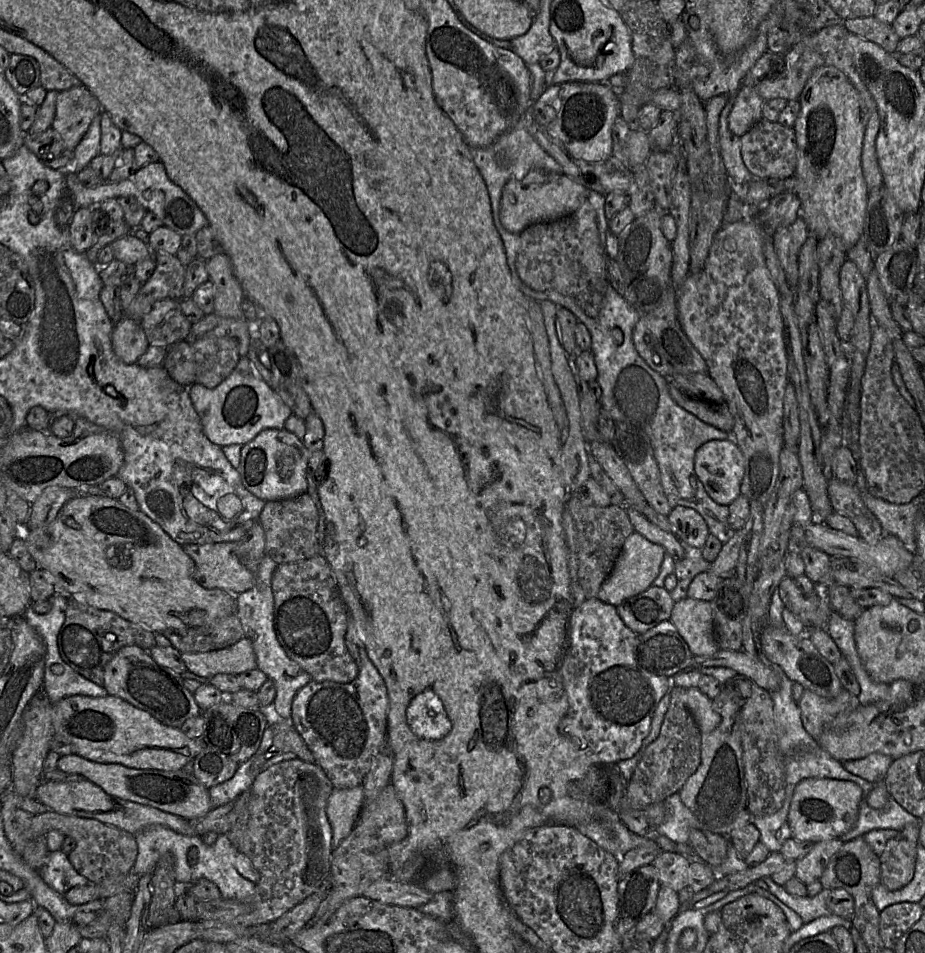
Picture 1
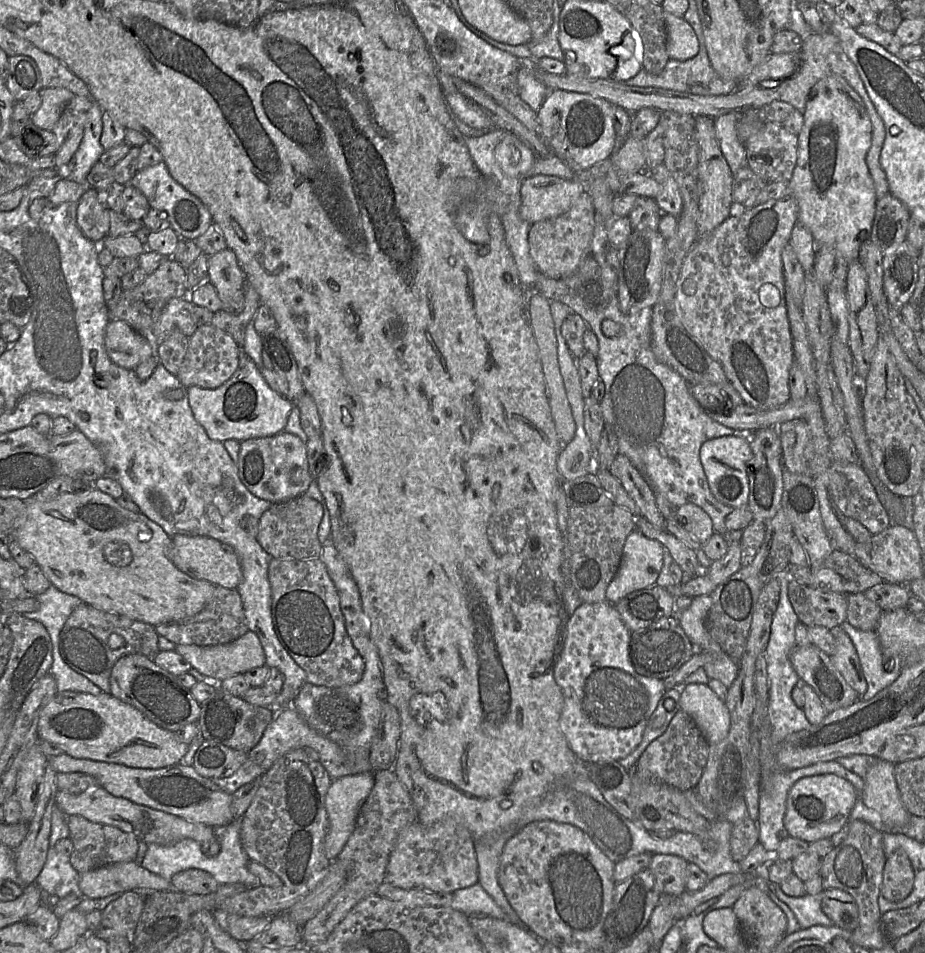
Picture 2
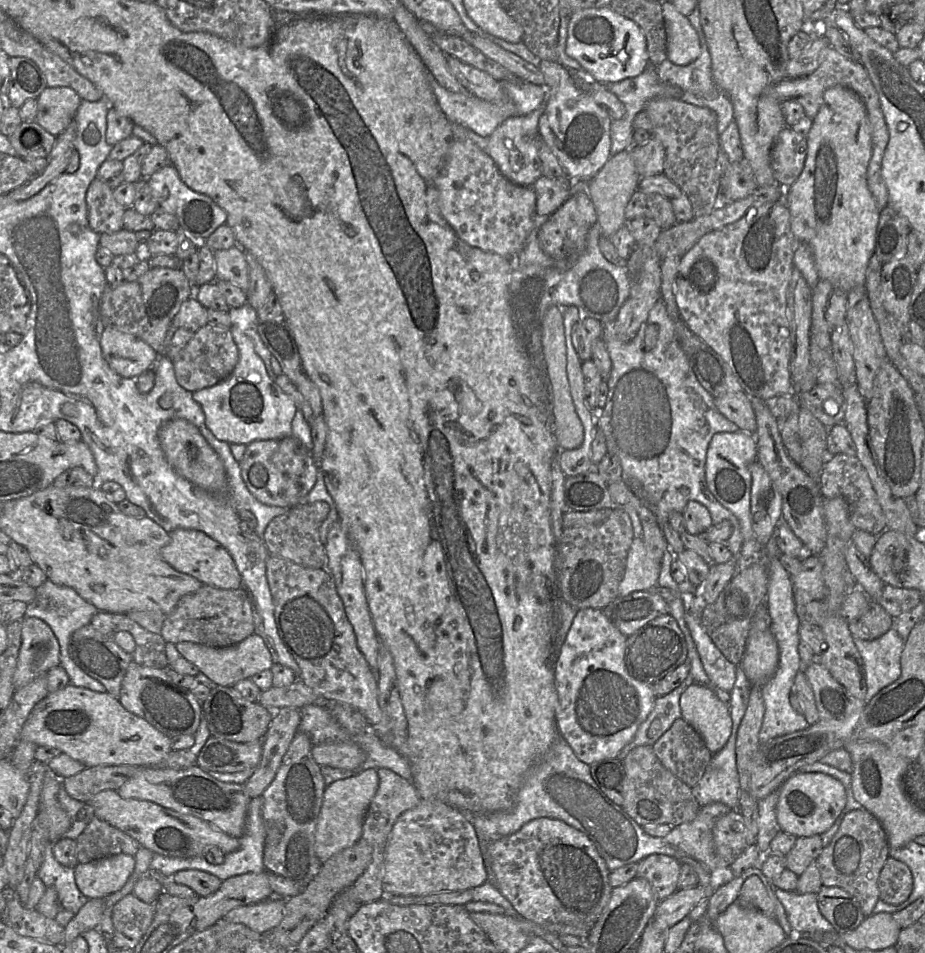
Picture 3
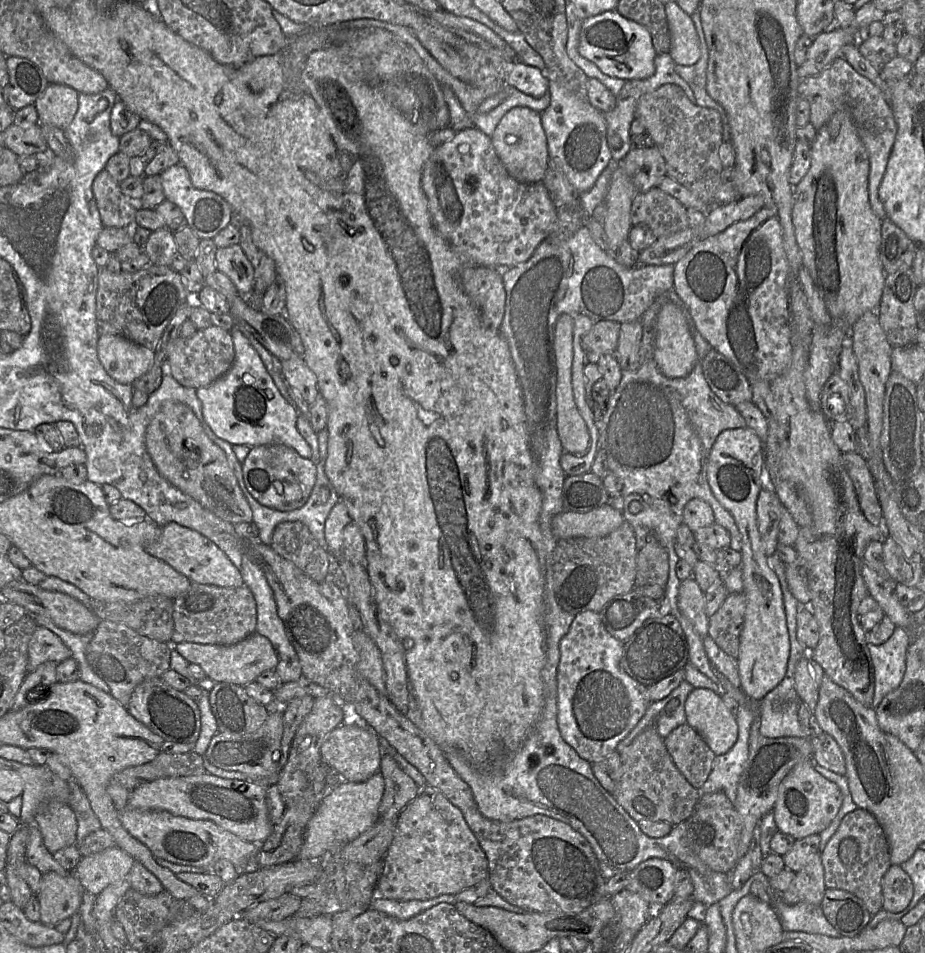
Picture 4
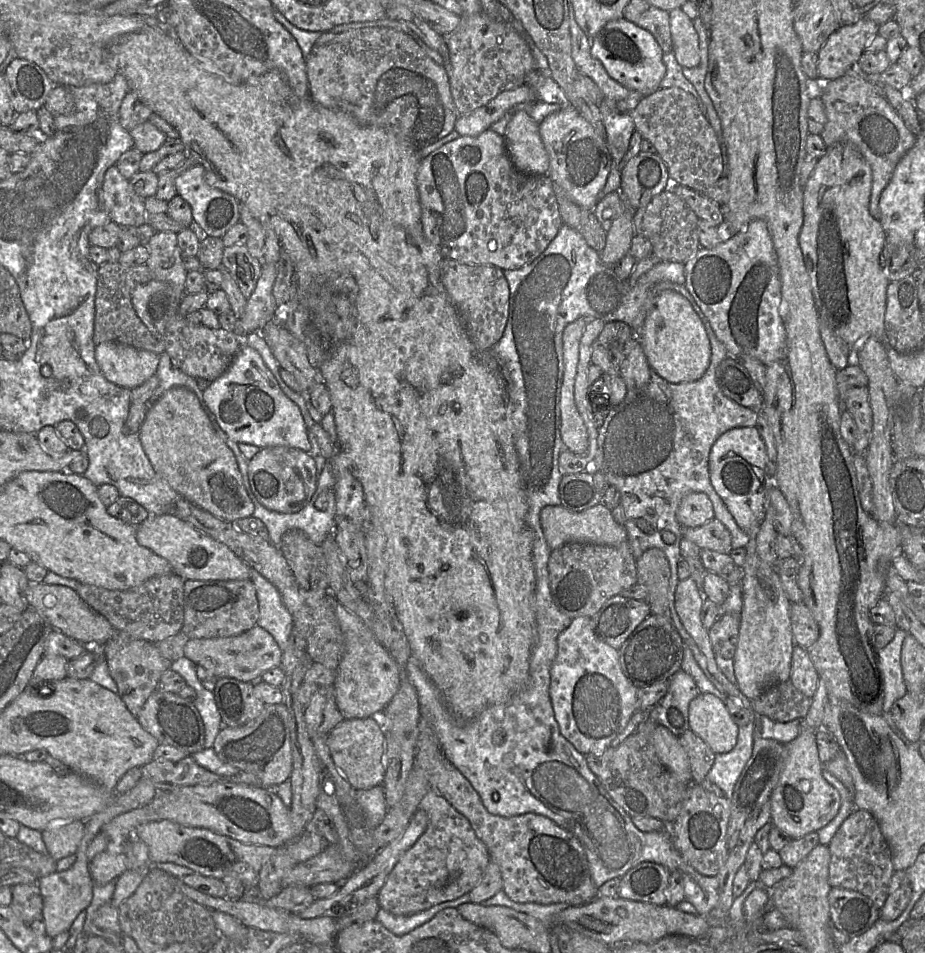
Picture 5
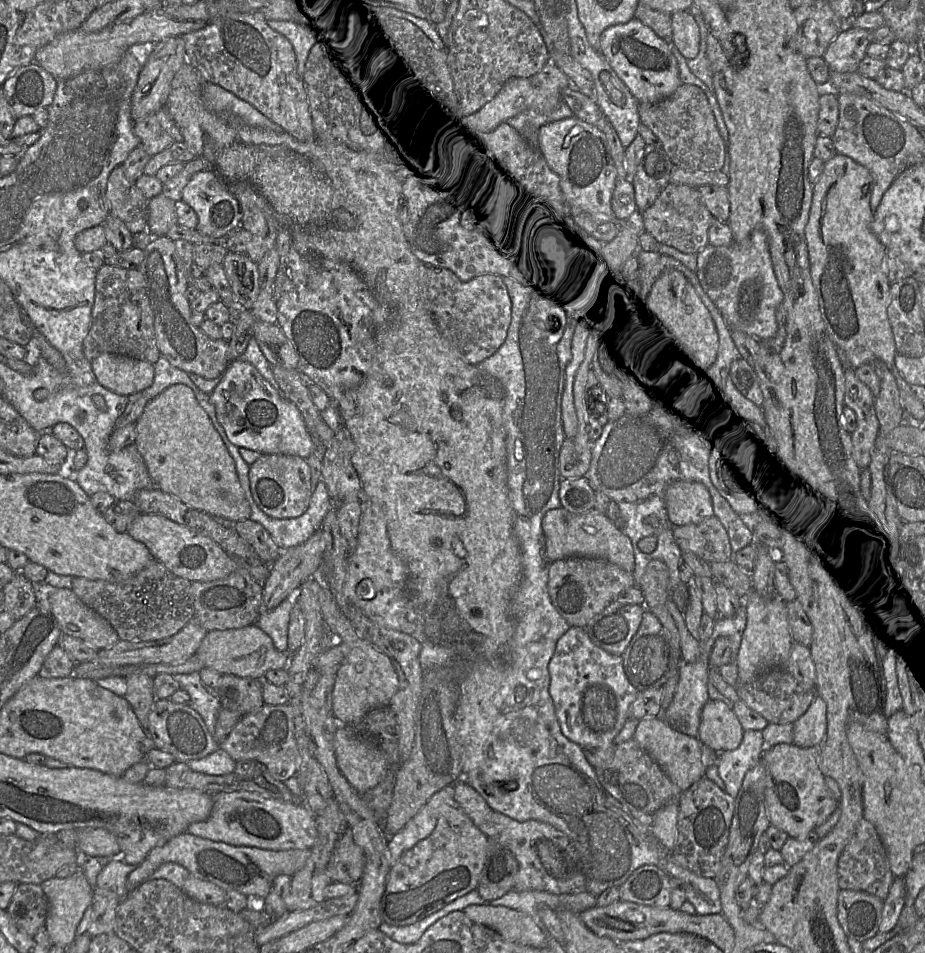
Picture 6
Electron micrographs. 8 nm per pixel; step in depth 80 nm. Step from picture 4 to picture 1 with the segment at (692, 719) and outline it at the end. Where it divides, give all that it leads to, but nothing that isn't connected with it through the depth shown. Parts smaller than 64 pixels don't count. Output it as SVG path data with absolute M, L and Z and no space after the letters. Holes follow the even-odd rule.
M698 687L686 689L686 706L701 734L708 734L721 723L721 715L713 708L713 701Z

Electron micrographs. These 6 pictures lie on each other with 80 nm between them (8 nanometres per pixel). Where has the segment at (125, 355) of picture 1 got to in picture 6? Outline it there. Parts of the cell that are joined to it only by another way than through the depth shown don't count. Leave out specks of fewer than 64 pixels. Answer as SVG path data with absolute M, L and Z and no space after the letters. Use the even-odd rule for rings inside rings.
M103 353L92 362L98 382L106 389L123 396L149 388L155 375L154 364L127 356Z

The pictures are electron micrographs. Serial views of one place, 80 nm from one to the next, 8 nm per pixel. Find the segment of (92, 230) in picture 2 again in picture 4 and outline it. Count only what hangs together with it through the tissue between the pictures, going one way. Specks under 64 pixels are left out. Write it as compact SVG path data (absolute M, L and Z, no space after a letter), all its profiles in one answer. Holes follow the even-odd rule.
M106 169L95 177L92 191L104 227L133 228L138 210L134 202L121 191L120 184Z

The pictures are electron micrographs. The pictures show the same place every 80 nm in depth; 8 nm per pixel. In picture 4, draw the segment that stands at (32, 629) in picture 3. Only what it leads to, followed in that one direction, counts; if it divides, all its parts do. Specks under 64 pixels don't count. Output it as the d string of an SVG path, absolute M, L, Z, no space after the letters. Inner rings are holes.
M38 626L29 642L27 670L32 672L44 662L59 663L71 656L71 650L59 636L48 628Z

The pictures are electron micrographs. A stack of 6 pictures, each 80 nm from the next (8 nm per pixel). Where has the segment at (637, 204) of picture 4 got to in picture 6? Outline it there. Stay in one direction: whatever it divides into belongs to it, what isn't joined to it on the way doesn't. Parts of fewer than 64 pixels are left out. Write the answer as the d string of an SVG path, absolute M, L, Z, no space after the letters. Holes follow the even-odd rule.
M669 184L654 204L642 213L644 232L658 243L657 252L678 261L682 254L698 255L708 245L708 230L712 215L700 201L697 189L684 185Z

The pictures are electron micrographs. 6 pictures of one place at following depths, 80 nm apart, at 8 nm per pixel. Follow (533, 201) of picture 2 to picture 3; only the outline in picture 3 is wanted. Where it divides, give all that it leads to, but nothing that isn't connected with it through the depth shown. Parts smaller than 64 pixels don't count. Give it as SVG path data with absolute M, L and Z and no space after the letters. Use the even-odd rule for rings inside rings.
M541 175L532 185L536 194L536 216L548 217L571 195L574 182L561 182Z

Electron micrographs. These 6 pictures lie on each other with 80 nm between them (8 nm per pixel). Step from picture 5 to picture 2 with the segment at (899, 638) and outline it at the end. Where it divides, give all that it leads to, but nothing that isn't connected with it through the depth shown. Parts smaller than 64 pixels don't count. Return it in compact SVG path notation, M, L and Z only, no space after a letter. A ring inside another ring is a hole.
M847 620L840 626L855 646L867 682L867 691L861 696L861 700L870 700L899 677L902 657L894 656L884 665L884 656L875 631L859 630Z

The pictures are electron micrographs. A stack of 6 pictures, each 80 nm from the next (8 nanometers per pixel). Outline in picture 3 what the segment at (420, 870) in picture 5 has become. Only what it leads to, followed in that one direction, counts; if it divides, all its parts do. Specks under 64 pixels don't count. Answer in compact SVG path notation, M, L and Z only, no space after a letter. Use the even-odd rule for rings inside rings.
M420 800L416 807L405 811L397 819L392 829L385 855L383 876L383 889L385 896L423 896L438 892L462 891L466 889L473 889L477 886L480 886L481 884L485 884L487 880L488 875L484 863L484 858L480 849L480 843L475 833L475 829L470 822L470 817L467 814L441 801Z

